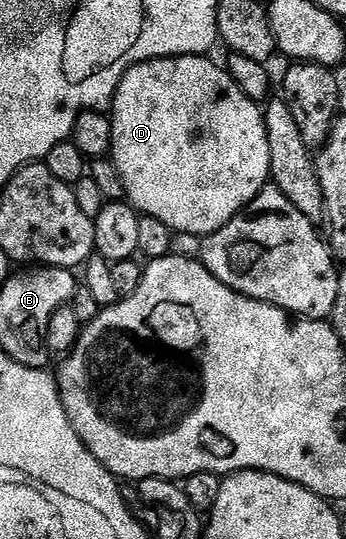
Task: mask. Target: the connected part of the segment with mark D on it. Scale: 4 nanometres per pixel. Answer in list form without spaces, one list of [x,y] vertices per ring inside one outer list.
[[[208,56],[200,57],[160,57],[154,61],[141,61],[137,65],[132,65],[125,72],[119,87],[113,96],[111,106],[111,139],[113,148],[111,150],[111,160],[119,171],[119,179],[123,179],[125,197],[128,204],[132,205],[138,213],[159,219],[159,223],[167,223],[167,227],[174,233],[190,233],[202,239],[210,233],[219,231],[235,215],[239,215],[256,199],[263,190],[270,184],[271,178],[271,147],[267,147],[267,127],[265,126],[265,115],[262,106],[256,101],[247,99],[243,91],[239,91],[239,85],[235,79],[231,79],[228,68],[216,65],[213,61],[208,61]]]

